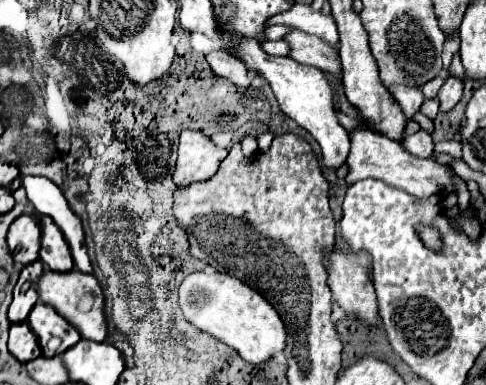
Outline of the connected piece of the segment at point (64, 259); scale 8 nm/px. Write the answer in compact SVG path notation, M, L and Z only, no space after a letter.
M36 216L38 222L42 224L42 250L40 250L40 260L54 270L54 272L68 272L74 262L68 252L68 244L64 236L60 236L60 228L48 220L48 216Z

